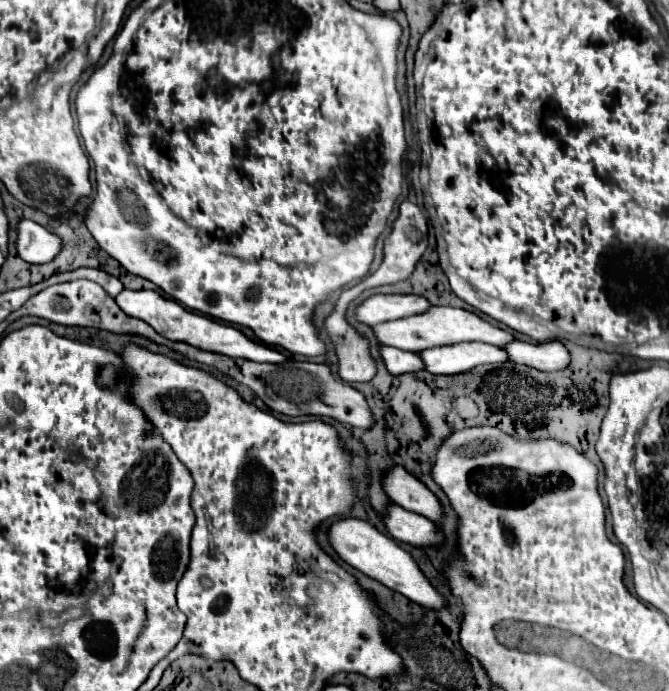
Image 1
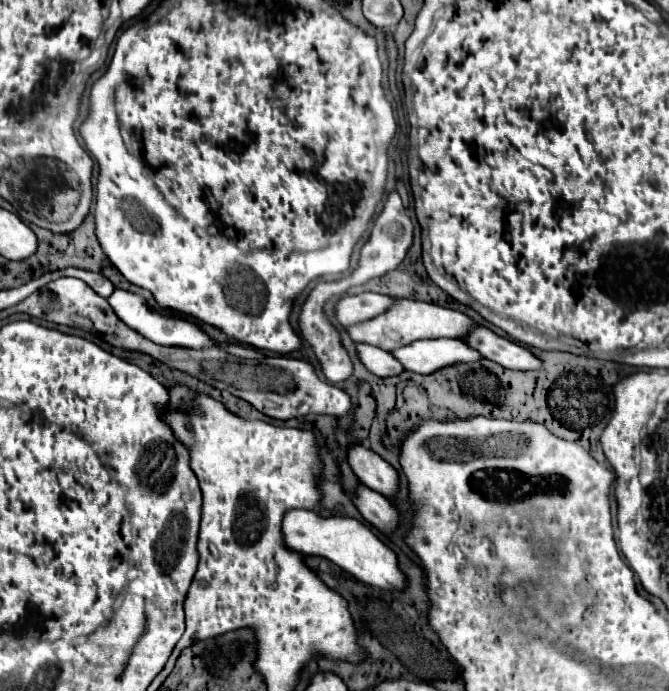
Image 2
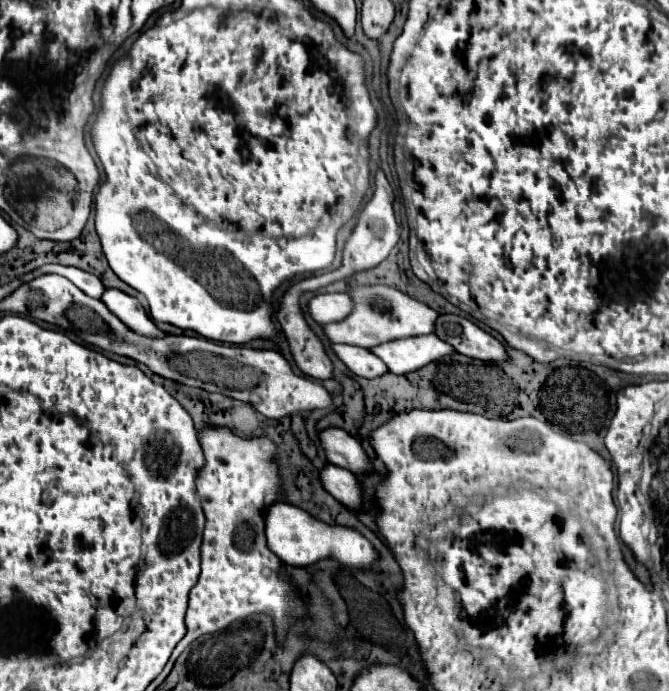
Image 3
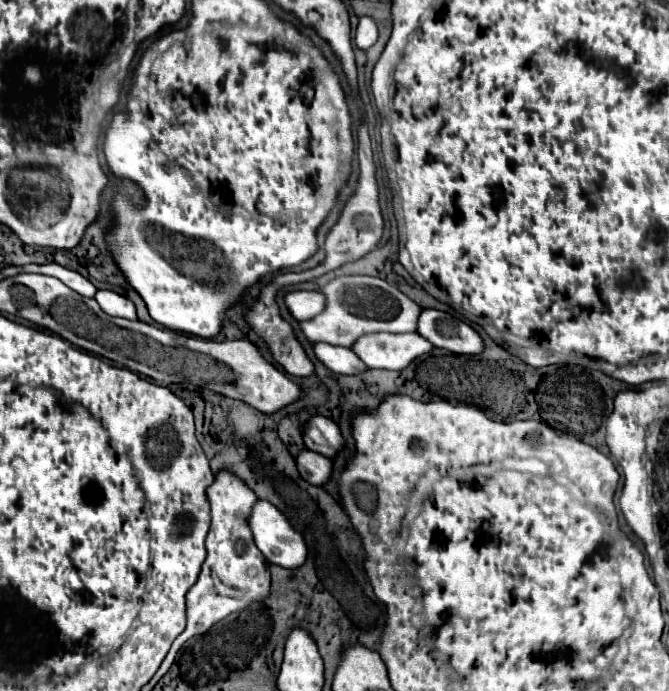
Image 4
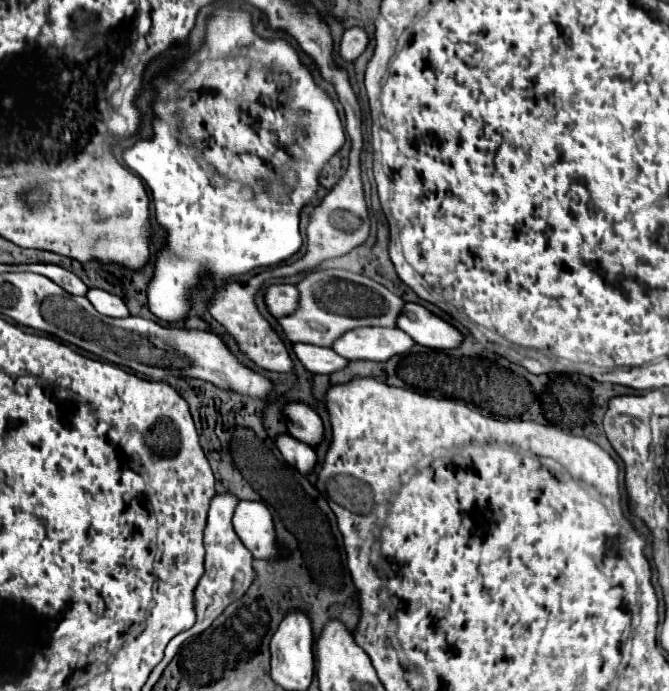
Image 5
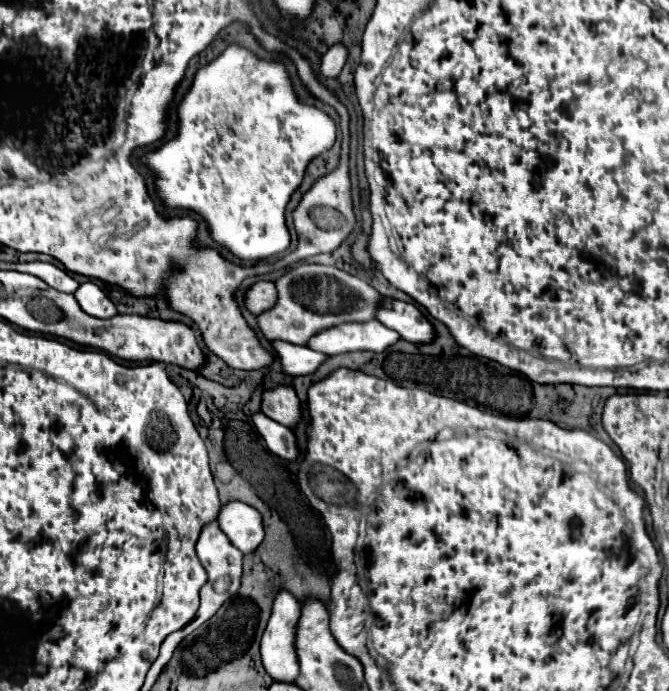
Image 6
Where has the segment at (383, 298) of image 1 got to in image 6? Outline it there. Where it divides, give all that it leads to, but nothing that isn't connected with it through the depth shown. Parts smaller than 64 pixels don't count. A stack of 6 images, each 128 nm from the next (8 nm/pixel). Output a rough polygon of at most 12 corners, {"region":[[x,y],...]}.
{"region":[[256,282],[246,290],[244,306],[252,314],[276,302],[272,282]]}

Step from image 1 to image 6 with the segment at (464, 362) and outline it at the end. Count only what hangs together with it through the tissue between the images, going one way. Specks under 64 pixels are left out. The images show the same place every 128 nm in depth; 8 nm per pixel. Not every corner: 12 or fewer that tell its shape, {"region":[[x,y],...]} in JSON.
{"region":[[378,320],[338,324],[306,346],[328,356],[384,352],[400,336]]}

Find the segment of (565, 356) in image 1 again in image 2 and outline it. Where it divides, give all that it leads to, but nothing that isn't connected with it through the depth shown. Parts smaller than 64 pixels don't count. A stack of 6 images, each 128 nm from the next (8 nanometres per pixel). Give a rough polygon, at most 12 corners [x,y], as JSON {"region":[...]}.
{"region":[[474,328],[464,336],[482,358],[510,370],[536,370],[540,360],[524,346]]}

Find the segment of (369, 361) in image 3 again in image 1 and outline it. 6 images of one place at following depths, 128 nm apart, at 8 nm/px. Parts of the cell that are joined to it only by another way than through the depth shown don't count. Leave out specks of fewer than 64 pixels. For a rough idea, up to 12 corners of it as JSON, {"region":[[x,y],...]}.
{"region":[[380,346],[386,370],[392,376],[418,372],[422,360],[412,352]]}

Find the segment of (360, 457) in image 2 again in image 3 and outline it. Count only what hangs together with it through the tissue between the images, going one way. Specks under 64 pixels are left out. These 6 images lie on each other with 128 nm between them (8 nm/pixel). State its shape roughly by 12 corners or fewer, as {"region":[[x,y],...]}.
{"region":[[342,428],[320,432],[328,462],[354,474],[370,472],[360,442]]}

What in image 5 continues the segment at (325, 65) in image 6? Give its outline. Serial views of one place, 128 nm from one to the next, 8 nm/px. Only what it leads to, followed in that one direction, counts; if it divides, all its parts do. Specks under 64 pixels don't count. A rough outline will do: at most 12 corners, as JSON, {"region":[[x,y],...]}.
{"region":[[362,28],[342,34],[338,56],[344,62],[356,60],[368,44]]}

